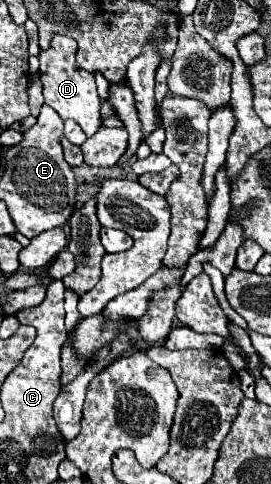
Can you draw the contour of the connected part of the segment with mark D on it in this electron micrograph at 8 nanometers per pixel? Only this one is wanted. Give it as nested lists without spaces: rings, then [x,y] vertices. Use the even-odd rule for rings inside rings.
[[[65,35],[53,37],[49,49],[43,49],[39,53],[39,63],[41,63],[39,77],[43,83],[45,103],[49,107],[53,107],[61,115],[61,119],[77,121],[81,125],[81,129],[85,131],[85,135],[91,137],[101,127],[101,115],[99,115],[101,99],[97,95],[93,75],[77,65],[75,53],[77,53],[77,41],[65,37]]]

